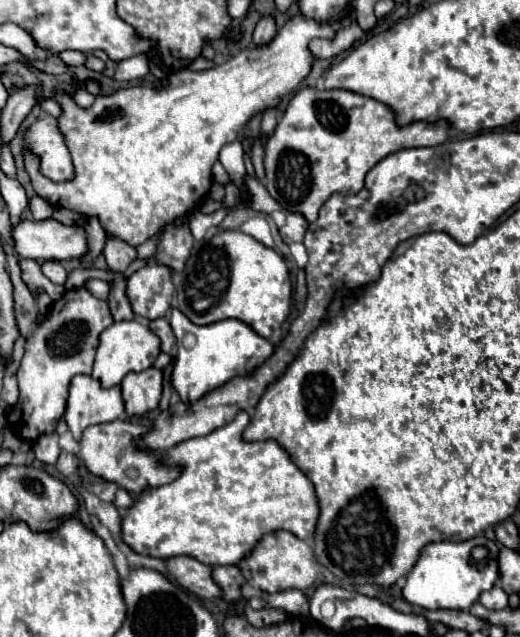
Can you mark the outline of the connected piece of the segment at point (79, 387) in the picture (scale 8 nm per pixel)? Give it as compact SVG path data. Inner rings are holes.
M74 376L70 382L70 396L66 406L66 424L76 440L84 428L92 424L114 422L124 414L124 398L120 384L104 388L92 376Z

